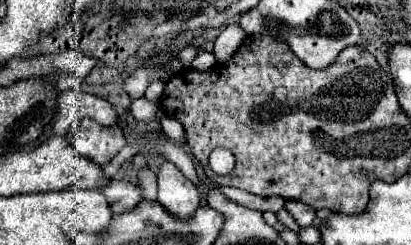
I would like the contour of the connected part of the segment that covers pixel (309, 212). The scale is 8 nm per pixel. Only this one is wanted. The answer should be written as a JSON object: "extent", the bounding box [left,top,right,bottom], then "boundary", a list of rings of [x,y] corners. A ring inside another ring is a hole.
{"extent":[286,201,316,227],"boundary":[[[288,201],[286,209],[293,215],[295,221],[301,227],[311,226],[314,218],[316,218],[316,211],[301,201]]]}

